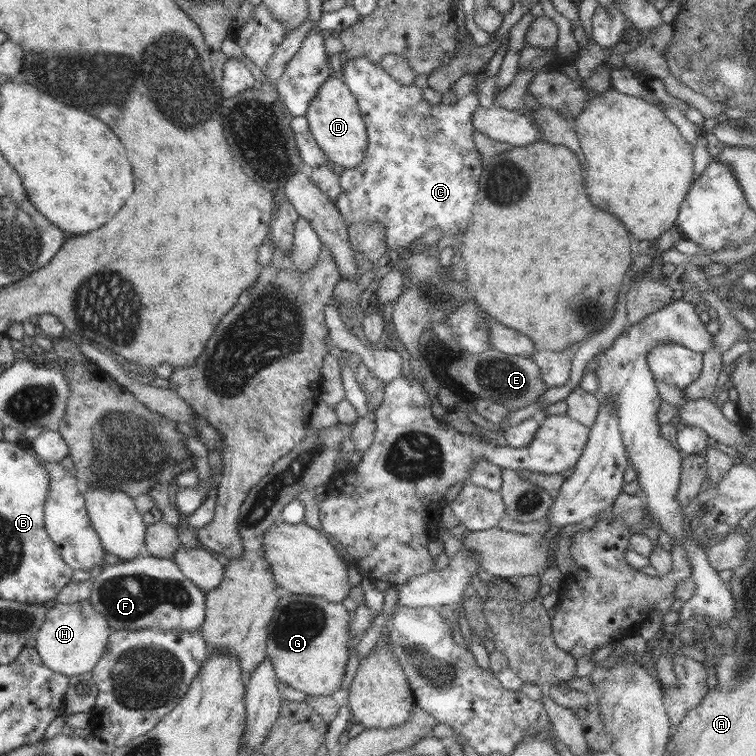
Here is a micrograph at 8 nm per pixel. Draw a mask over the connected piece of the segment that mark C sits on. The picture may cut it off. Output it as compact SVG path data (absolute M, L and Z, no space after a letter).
M363 56L362 58L350 58L344 59L342 65L343 74L342 79L346 83L346 86L351 90L351 93L355 96L358 102L360 115L363 117L365 127L367 128L367 147L365 150L362 164L359 164L356 168L346 169L340 175L339 185L341 188L340 194L335 198L335 205L341 214L341 217L345 220L345 223L349 226L351 224L380 222L384 226L386 235L386 244L390 251L402 251L404 249L414 250L417 242L429 231L431 228L437 228L443 232L443 236L461 236L459 234L461 230L466 231L468 224L473 218L473 208L475 202L477 202L477 195L479 194L479 180L480 175L483 172L483 165L486 161L485 157L477 151L475 142L473 141L473 127L471 118L478 108L480 108L480 102L478 96L476 96L476 86L473 93L464 96L461 100L458 100L456 104L429 104L424 100L423 90L417 87L415 84L404 85L398 80L394 80L388 72L386 72L380 64L372 62L369 58Z

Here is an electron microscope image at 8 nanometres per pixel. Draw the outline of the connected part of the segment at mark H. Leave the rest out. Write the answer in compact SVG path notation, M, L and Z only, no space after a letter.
M80 600L72 604L56 602L48 609L44 624L40 625L35 634L35 649L41 661L54 672L66 676L84 675L92 672L104 654L111 631L108 621L89 600Z

